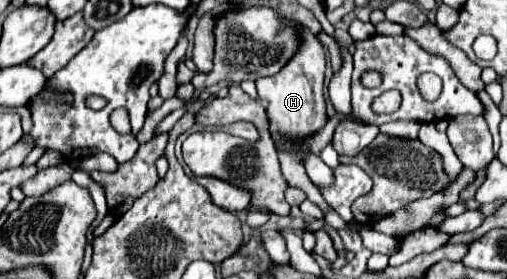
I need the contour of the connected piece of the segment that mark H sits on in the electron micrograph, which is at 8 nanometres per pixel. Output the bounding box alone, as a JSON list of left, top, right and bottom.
[257,24,325,154]

